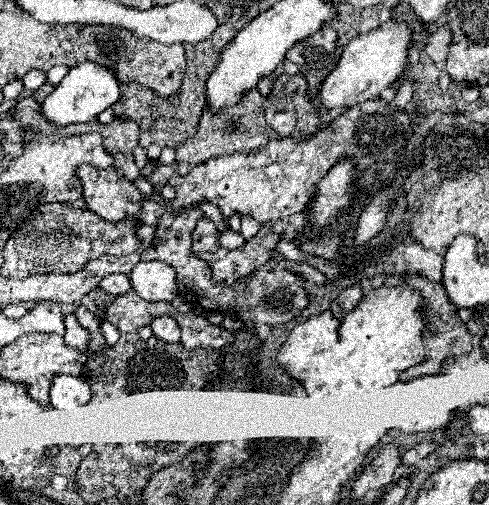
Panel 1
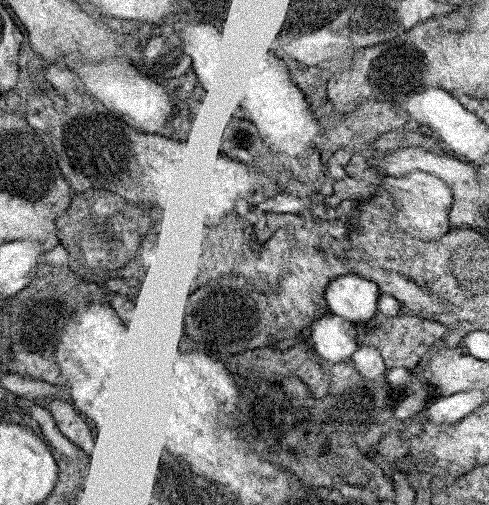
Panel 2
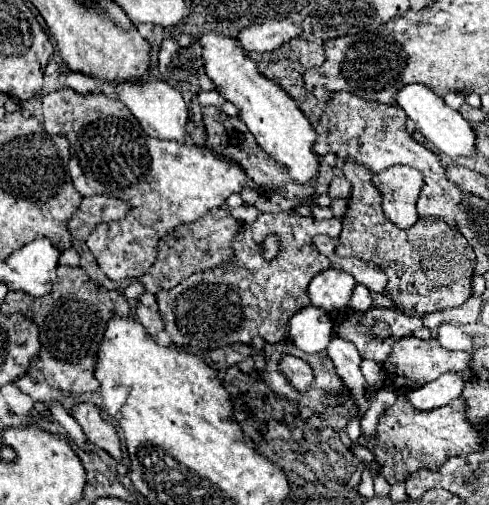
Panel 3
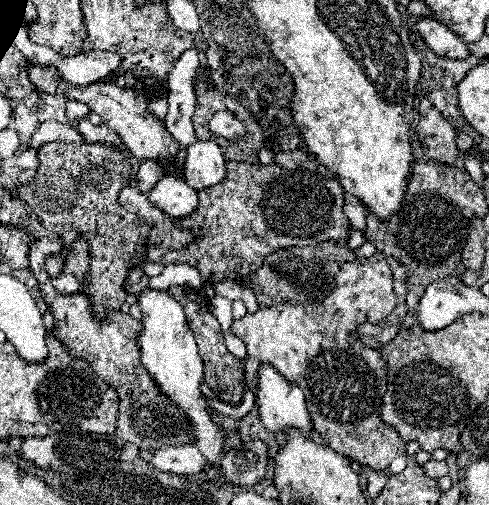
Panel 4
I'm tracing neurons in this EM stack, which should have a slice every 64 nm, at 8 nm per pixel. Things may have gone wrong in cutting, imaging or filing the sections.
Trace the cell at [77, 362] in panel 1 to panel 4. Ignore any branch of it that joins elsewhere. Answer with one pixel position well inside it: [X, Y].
[125, 110]

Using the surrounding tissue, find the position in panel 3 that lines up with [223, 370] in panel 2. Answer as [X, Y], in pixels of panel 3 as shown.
[202, 364]

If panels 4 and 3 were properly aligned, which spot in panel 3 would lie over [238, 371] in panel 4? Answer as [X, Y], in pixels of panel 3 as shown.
[217, 137]

